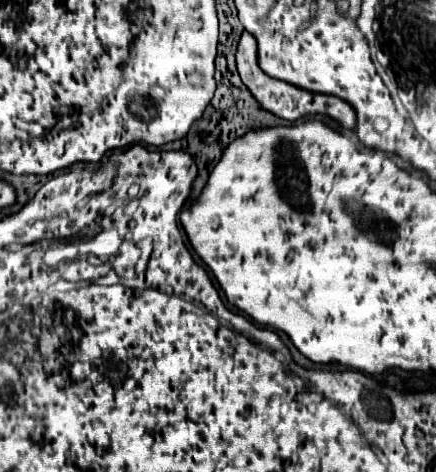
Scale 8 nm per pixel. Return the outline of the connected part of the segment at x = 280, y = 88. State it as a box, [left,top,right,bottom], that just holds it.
[237,30,355,130]

